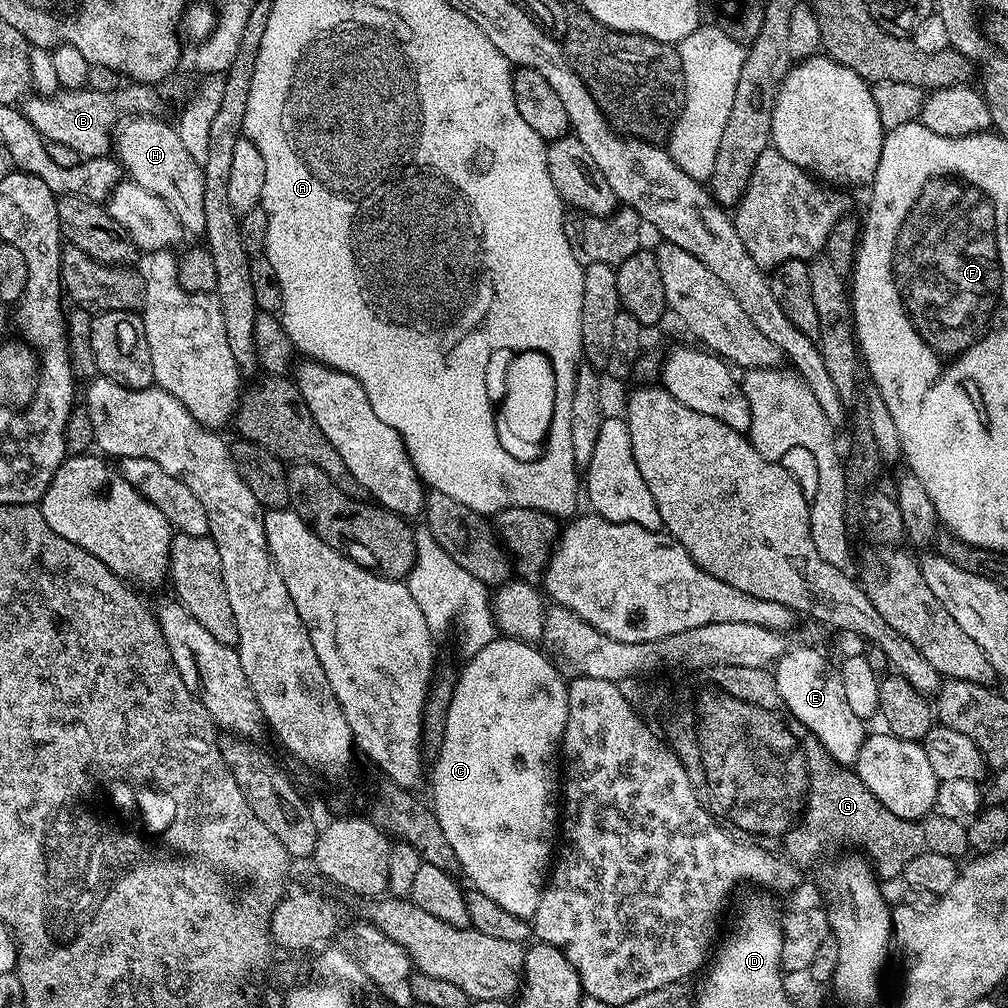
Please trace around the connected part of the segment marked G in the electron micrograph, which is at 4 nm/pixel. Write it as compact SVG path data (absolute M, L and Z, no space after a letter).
M825 750L822 757L813 764L804 811L793 827L782 835L781 849L787 859L799 867L806 868L806 865L814 863L821 856L822 848L832 848L846 843L860 846L865 850L875 875L882 880L894 877L897 879L903 875L906 862L918 854L936 853L960 858L960 855L969 851L968 829L963 821L946 818L937 812L928 813L916 820L899 818L877 801L851 767L840 765Z

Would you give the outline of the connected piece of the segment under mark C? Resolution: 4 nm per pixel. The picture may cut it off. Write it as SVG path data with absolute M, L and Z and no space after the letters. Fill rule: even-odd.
M497 638L491 640L486 646L482 646L482 650L471 653L467 657L468 660L464 664L464 669L459 670L458 675L455 677L455 688L453 690L453 700L450 702L448 713L445 718L444 736L441 738L441 746L439 751L435 753L436 765L431 765L430 768L430 780L432 776L432 800L430 799L430 807L433 812L436 813L438 818L438 826L442 830L442 834L446 834L446 842L450 842L450 847L453 848L454 854L458 858L460 863L460 872L463 875L468 875L468 880L473 889L482 894L486 894L486 898L490 898L490 902L498 902L498 906L502 906L502 910L510 910L510 914L518 914L518 918L522 918L526 921L531 921L532 917L535 916L538 910L538 902L540 901L540 893L544 891L546 883L546 877L550 872L550 865L554 860L554 849L558 844L558 772L552 769L552 759L557 759L558 749L561 747L564 731L566 730L566 718L568 717L568 684L566 683L565 677L562 675L559 667L543 651L538 652L536 647L531 646L529 643L514 640L511 638Z

